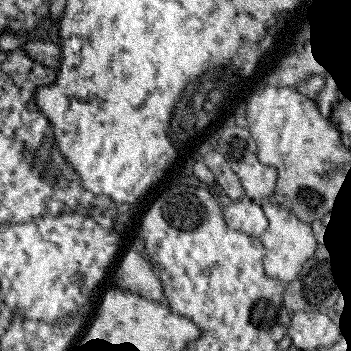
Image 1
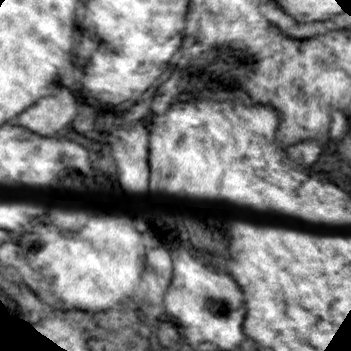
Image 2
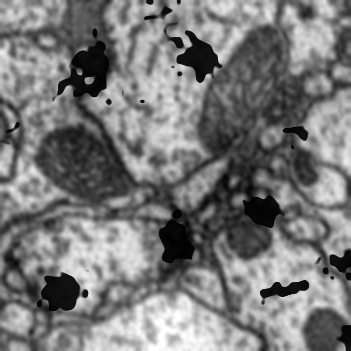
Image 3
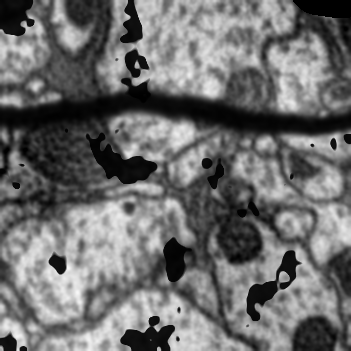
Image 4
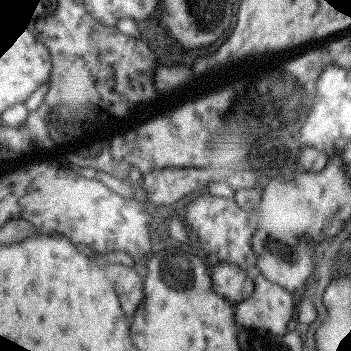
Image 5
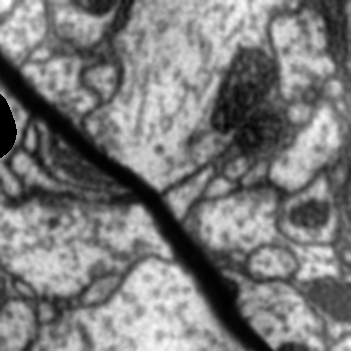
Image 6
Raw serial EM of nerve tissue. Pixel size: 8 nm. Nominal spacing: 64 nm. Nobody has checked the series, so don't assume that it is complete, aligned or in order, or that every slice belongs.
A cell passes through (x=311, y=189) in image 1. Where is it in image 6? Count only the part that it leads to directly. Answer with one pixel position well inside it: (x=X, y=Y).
(x=318, y=144)

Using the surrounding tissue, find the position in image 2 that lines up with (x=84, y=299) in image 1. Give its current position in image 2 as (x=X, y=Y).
(x=85, y=40)

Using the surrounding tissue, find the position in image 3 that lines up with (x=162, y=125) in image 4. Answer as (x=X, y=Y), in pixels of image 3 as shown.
(x=173, y=140)

